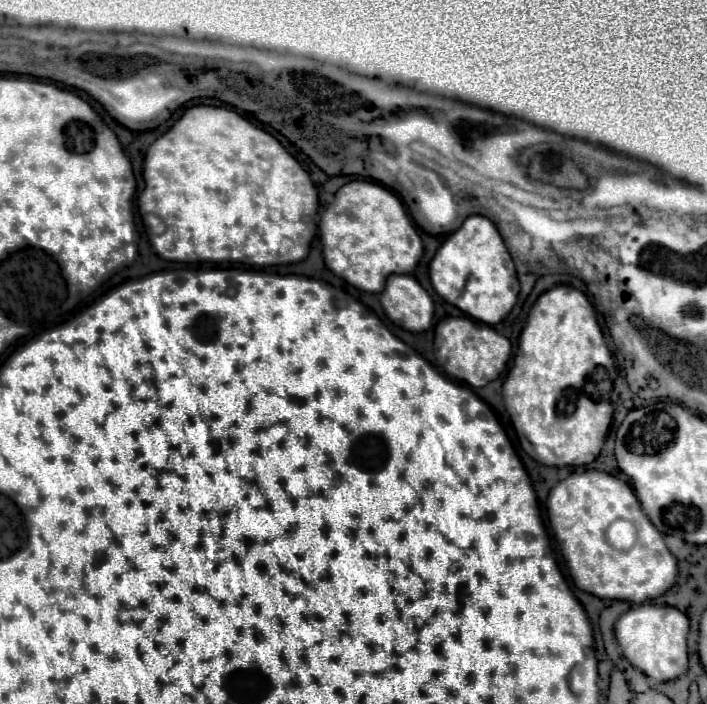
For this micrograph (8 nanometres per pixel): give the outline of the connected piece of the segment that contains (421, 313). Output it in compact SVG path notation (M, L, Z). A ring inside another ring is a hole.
M392 274L380 296L386 316L408 332L424 332L432 326L434 304L414 276Z

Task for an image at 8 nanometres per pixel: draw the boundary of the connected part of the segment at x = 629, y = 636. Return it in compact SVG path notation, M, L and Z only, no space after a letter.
M640 604L624 612L616 622L616 640L620 644L622 656L634 668L642 670L656 682L676 680L688 672L686 636L688 636L688 618L686 614L682 614L672 606Z

